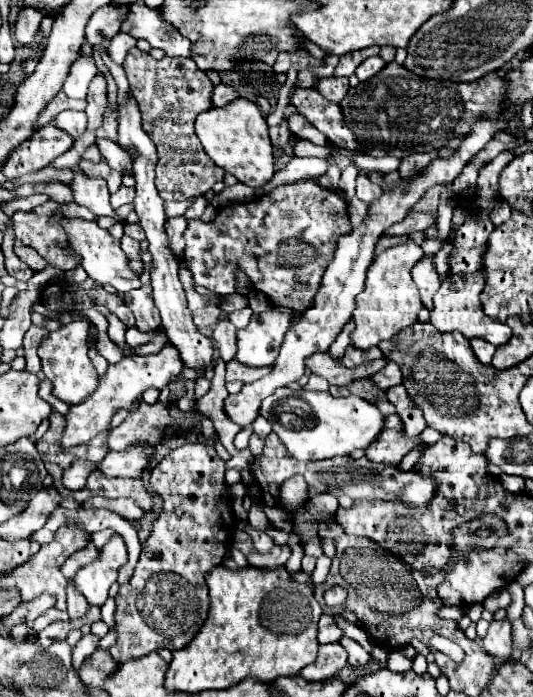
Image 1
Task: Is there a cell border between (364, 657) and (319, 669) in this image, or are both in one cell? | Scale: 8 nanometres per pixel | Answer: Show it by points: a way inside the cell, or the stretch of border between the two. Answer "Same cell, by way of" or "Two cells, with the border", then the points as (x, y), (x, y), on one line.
Two cells, with the border (339, 642), (339, 645), (342, 645), (342, 648), (344, 648), (344, 650), (346, 650), (346, 652), (348, 653), (348, 665)

